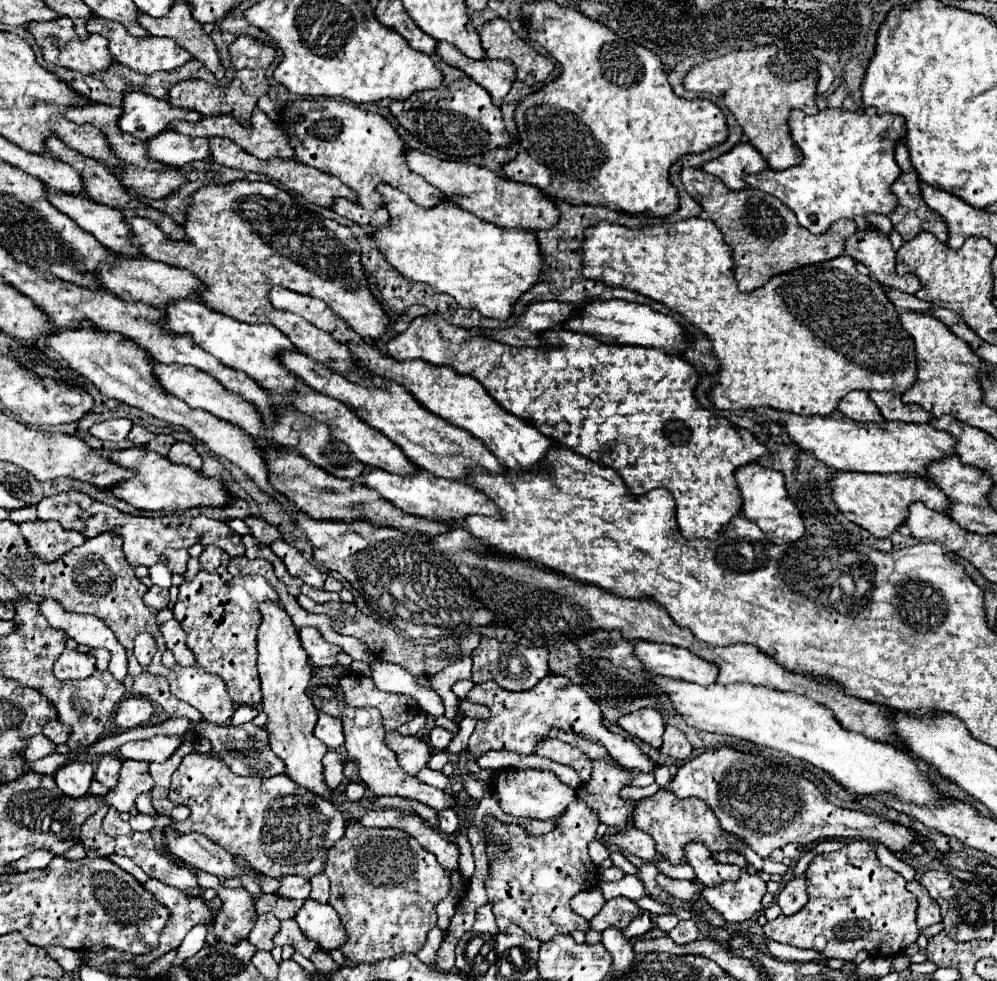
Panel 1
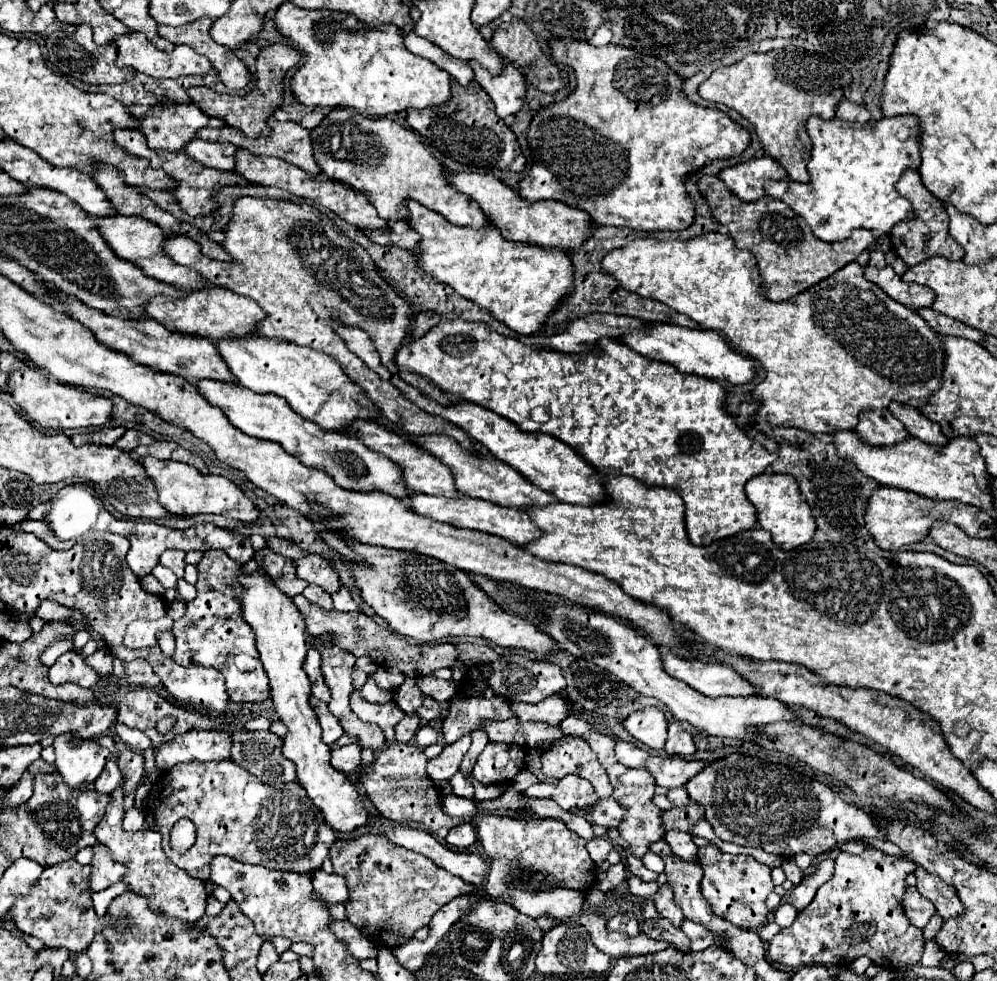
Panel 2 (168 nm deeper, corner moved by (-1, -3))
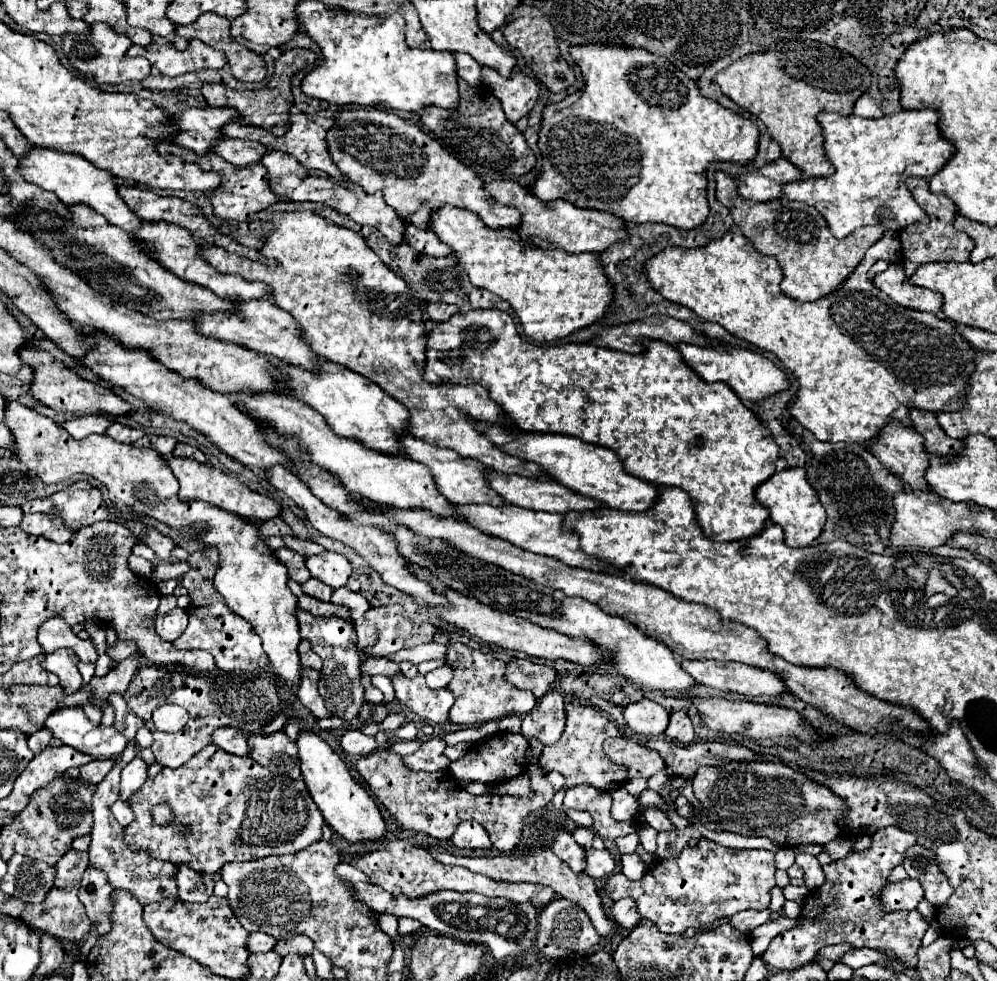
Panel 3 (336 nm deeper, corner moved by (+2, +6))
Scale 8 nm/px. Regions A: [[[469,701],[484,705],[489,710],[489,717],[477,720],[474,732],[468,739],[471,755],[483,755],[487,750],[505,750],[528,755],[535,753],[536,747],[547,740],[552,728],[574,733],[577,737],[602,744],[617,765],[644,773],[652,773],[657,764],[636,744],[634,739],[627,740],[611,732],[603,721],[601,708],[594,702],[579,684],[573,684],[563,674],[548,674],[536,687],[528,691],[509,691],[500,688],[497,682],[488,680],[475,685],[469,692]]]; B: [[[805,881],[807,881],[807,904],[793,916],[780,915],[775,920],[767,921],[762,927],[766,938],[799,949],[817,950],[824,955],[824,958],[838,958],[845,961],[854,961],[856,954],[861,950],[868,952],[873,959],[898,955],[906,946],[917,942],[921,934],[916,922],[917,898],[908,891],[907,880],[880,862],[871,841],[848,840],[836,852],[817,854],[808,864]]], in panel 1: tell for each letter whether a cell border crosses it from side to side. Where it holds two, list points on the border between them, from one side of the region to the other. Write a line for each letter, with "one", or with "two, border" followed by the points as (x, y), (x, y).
A: one
B: one

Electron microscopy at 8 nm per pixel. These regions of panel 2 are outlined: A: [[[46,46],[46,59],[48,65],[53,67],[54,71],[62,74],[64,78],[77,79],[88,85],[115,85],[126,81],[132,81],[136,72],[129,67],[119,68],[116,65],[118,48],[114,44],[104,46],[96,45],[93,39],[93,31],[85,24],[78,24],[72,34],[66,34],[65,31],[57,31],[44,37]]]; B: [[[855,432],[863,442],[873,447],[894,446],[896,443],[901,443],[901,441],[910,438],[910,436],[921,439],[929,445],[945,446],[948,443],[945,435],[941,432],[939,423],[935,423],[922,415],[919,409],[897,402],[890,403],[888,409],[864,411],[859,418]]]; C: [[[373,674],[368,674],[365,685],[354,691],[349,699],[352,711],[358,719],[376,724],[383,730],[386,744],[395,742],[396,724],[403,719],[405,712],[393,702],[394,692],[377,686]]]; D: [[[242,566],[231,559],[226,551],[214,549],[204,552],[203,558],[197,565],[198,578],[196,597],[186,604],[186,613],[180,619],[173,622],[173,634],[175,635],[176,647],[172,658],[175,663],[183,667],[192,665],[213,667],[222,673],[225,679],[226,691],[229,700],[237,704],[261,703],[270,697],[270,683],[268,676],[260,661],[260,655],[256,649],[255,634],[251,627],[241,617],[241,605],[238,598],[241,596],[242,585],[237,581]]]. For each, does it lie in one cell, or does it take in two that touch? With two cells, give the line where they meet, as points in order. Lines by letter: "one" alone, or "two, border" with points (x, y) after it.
A: one
B: two, border (888, 407), (888, 410), (910, 435)
C: two, border (358, 689), (358, 693), (368, 702), (384, 703), (392, 701)
D: one

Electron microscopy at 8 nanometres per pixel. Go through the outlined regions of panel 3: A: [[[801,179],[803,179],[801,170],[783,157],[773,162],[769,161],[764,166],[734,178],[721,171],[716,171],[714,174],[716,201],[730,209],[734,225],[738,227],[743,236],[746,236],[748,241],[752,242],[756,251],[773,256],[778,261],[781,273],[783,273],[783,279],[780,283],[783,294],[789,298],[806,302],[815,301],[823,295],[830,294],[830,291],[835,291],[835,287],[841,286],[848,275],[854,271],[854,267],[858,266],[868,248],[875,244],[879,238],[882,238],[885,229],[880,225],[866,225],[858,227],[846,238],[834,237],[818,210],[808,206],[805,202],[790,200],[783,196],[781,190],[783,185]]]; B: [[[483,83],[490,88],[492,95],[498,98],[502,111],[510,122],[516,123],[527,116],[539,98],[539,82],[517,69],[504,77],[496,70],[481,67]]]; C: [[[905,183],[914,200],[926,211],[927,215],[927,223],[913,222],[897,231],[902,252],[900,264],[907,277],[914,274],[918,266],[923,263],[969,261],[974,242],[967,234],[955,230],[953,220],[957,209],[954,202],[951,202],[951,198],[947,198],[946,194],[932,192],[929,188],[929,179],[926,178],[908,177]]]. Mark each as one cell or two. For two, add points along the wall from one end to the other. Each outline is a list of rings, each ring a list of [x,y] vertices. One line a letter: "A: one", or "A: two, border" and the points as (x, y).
A: two, border (733, 178), (737, 192), (745, 198), (754, 201), (766, 201), (782, 196)
B: one
C: one

